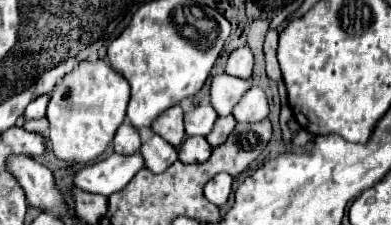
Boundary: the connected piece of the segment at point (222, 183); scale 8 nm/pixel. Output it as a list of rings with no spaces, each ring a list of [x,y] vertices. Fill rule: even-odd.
[[[225,172],[217,174],[215,178],[211,178],[205,188],[203,188],[203,194],[211,200],[211,204],[215,206],[221,206],[227,202],[229,194],[231,194],[231,184],[233,184],[233,178]]]

